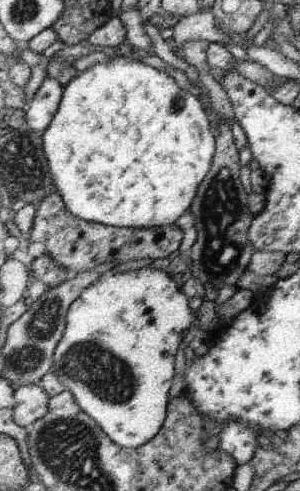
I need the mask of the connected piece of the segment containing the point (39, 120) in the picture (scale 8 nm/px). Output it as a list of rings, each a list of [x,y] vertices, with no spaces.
[[[52,77],[41,83],[25,112],[25,120],[30,129],[43,134],[49,128],[62,100],[63,89],[63,86]]]

